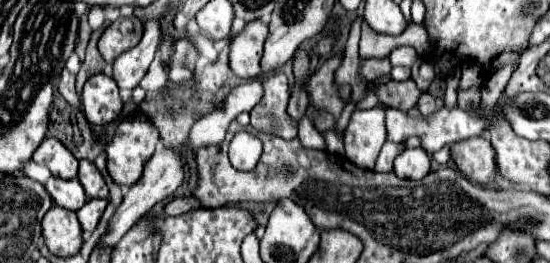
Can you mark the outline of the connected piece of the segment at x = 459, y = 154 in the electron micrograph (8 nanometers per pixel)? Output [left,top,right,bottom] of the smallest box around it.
[452,136,496,186]

